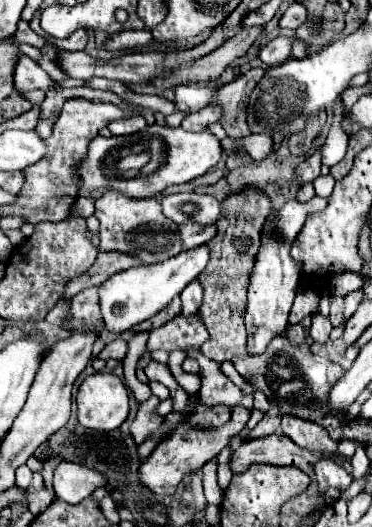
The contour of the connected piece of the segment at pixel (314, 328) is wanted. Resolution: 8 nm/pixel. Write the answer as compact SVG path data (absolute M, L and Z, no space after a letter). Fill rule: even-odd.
M317 314L317 316L313 318L313 324L311 324L311 338L313 338L313 342L317 342L317 344L325 344L325 342L329 340L331 328L333 328L333 326L331 326L329 318Z

